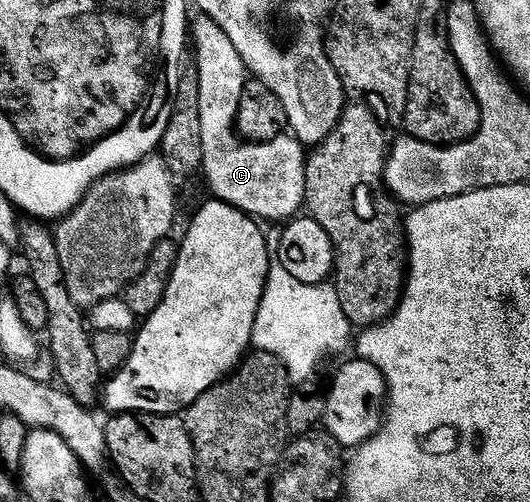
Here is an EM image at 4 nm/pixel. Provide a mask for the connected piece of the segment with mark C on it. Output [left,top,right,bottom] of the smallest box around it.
[196,22,305,221]

